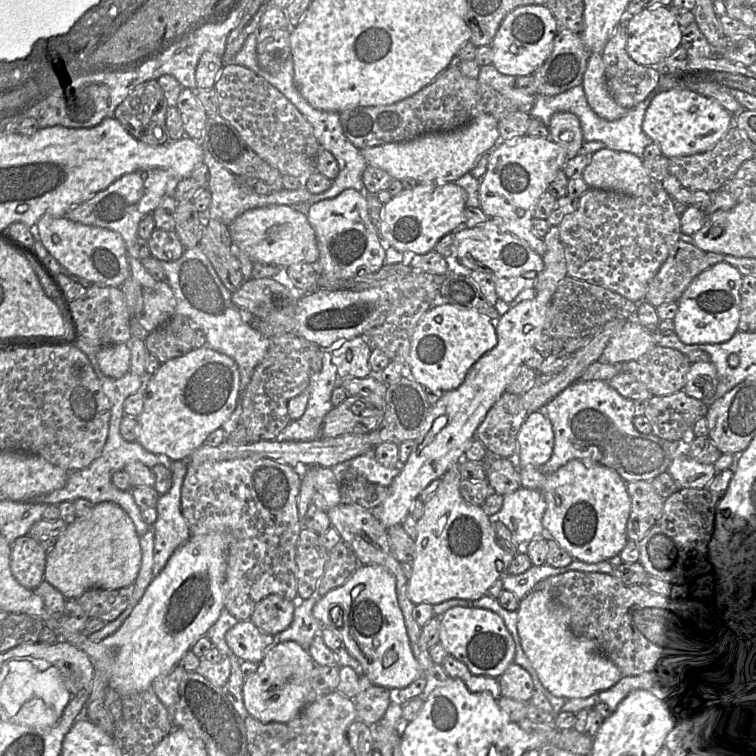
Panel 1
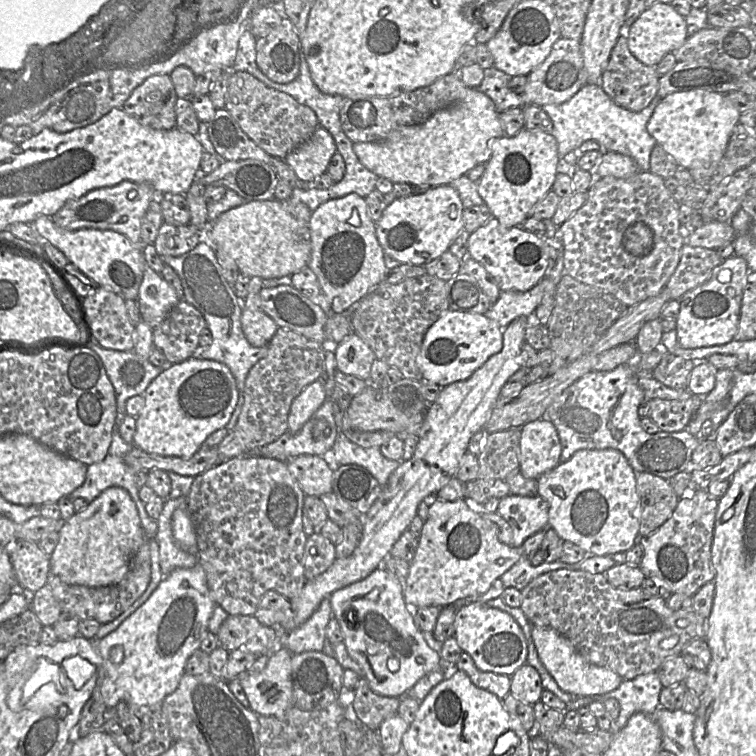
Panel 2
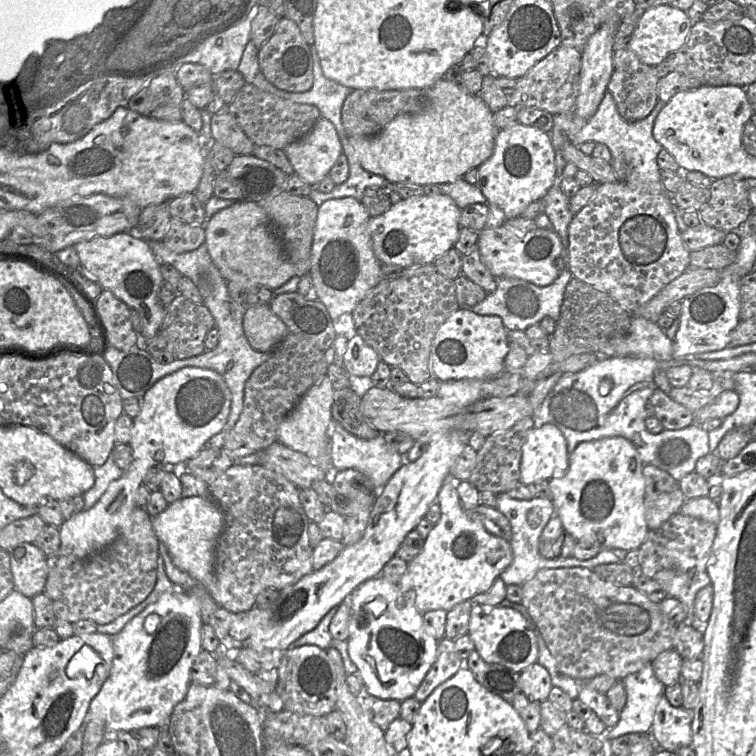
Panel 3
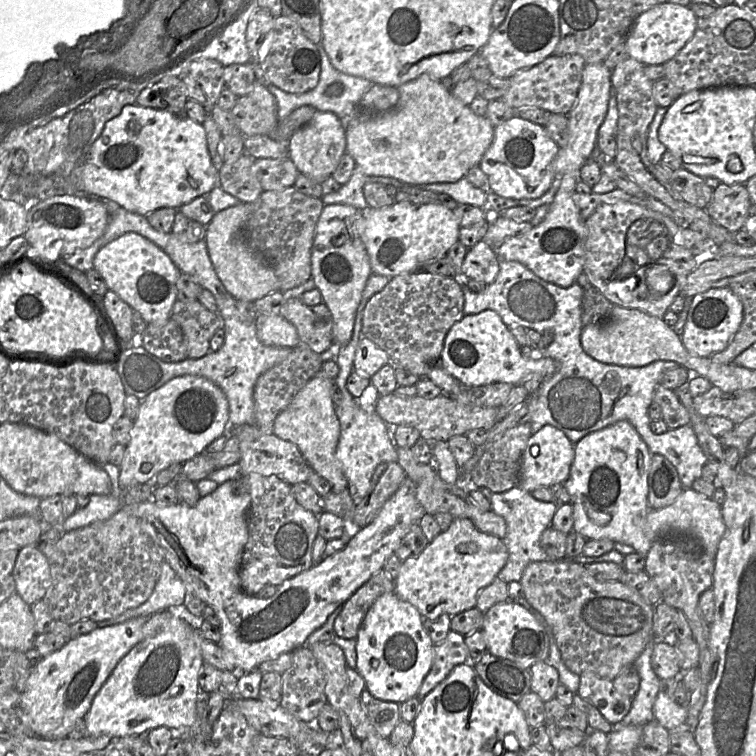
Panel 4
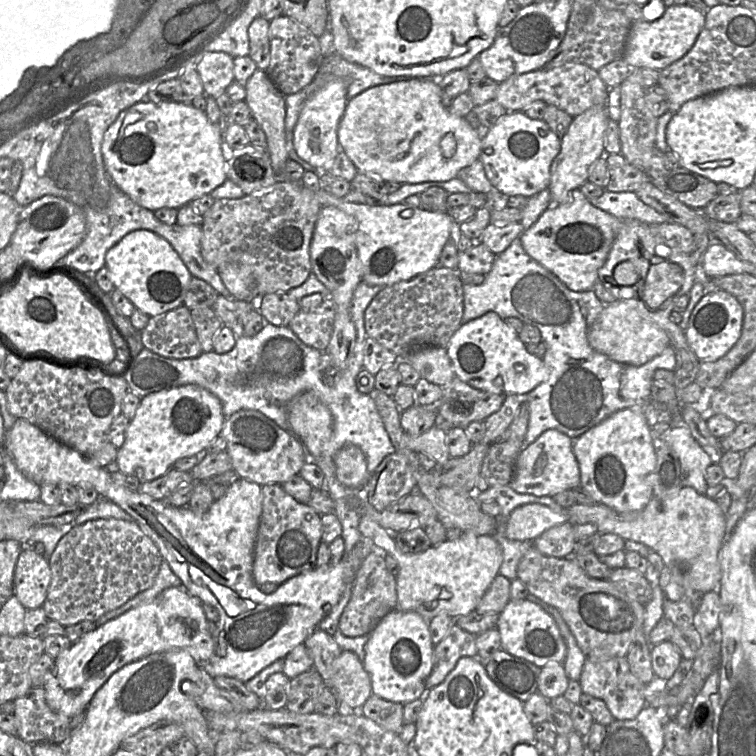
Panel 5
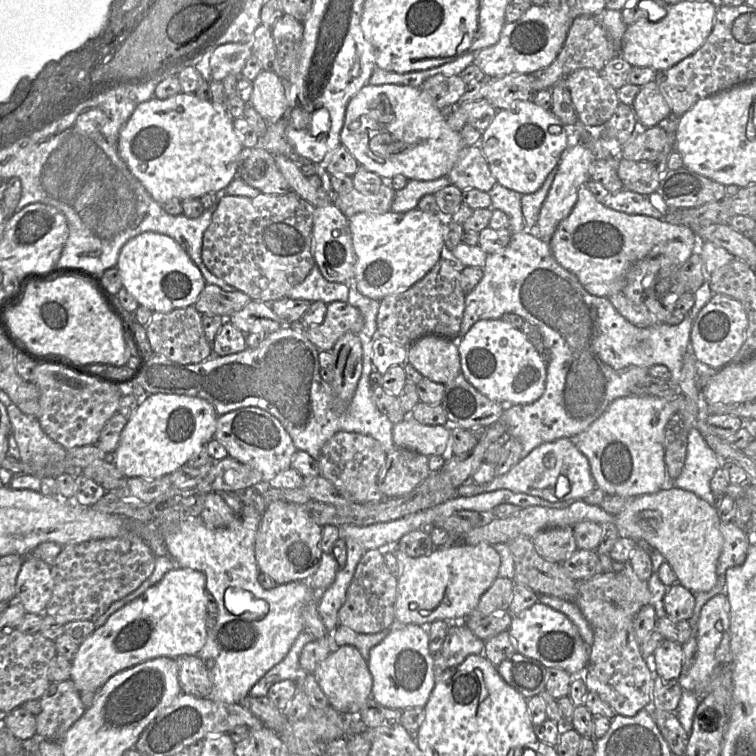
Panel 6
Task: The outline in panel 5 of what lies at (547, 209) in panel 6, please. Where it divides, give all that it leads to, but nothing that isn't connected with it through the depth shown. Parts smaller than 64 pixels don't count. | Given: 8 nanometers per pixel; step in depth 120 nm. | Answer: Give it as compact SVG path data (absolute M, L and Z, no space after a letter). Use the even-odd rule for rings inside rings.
M607 106L590 108L573 118L568 131L561 138L560 152L551 164L549 184L551 203L548 208L567 203L572 191L579 189L587 181L593 163L601 157L604 150L604 132L608 119Z

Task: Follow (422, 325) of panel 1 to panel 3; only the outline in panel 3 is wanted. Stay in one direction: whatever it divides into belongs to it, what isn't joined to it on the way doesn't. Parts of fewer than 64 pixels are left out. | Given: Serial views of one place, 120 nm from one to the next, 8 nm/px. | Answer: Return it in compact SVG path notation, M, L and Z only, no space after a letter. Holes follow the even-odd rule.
M459 308L438 328L433 338L432 374L439 381L488 380L504 371L504 361L508 352L508 330L499 316L479 315L470 309Z

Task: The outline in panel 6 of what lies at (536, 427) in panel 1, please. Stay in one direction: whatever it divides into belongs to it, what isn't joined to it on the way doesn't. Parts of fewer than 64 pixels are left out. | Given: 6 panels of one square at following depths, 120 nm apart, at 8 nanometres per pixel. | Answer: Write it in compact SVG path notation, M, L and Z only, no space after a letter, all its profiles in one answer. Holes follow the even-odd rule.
M559 438L537 446L527 456L521 458L507 473L494 477L491 482L482 485L483 492L509 489L513 492L537 496L550 502L571 502L583 499L595 488L587 457L580 452L573 439L569 438ZM560 476L565 477L569 483L567 491L563 495L555 494Z

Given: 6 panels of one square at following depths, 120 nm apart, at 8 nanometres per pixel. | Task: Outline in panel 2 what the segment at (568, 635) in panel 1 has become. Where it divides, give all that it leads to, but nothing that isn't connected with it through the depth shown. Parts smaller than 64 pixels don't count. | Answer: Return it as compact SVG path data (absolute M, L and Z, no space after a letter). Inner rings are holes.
M532 625L531 636L538 657L557 685L573 696L595 696L614 691L623 679L612 670L588 663L570 641L552 628Z

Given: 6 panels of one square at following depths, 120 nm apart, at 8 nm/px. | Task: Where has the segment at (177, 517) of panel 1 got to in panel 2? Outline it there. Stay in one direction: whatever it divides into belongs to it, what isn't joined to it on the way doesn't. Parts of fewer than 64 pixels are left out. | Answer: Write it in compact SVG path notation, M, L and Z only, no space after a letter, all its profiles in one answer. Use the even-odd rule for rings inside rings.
M180 496L176 499L165 499L162 512L156 520L157 533L155 540L159 547L159 563L164 577L175 569L192 568L198 563L197 555L192 555L182 550L173 537L173 512L179 507L185 507L185 505L185 496Z

